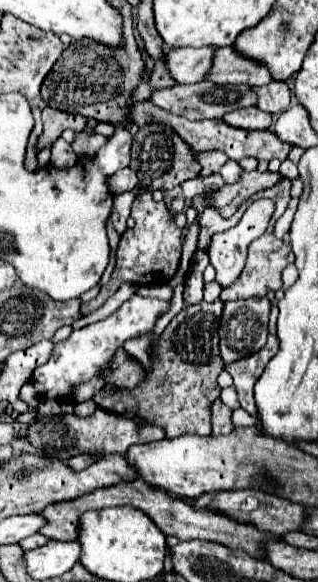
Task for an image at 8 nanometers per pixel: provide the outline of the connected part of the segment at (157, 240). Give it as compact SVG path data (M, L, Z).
M137 183L137 191L139 191L137 199L133 201L133 207L131 207L131 217L135 219L135 225L127 229L119 241L117 263L111 273L111 279L101 287L99 295L93 301L81 305L81 315L89 315L91 311L99 309L121 287L121 283L133 283L133 285L167 283L179 267L181 229L173 223L173 215L169 213L169 207L163 201L159 203L153 201L151 193L147 191L147 187L141 187L141 183Z

